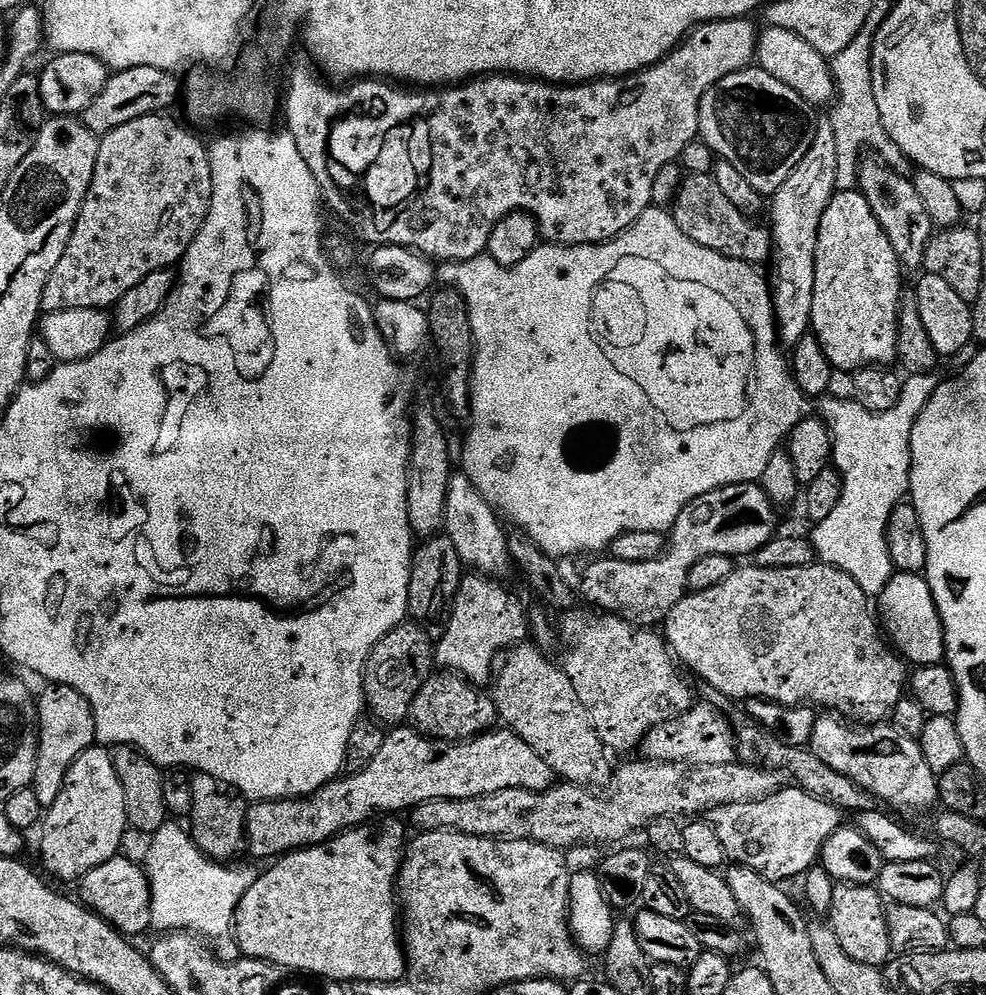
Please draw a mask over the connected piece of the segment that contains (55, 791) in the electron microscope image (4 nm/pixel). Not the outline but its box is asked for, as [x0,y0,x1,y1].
[32,684,97,809]

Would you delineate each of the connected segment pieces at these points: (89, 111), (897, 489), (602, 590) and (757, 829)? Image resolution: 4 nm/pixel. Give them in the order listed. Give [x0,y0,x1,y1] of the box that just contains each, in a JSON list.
[[84,66,182,138],[810,372,941,598],[578,483,778,627],[706,786,842,882]]

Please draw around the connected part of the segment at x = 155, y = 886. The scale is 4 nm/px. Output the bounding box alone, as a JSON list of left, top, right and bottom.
[146,834,257,961]

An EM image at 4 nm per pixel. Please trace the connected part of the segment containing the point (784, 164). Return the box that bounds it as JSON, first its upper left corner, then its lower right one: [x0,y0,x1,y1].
[698,66,818,194]

